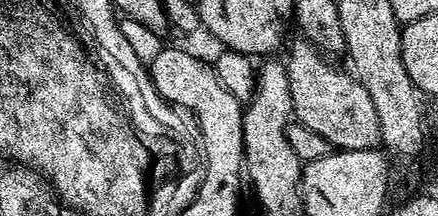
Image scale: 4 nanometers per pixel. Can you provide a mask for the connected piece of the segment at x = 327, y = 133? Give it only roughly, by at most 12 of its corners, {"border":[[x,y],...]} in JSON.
{"border":[[303,39],[286,56],[292,112],[337,150],[374,149],[370,91]]}

